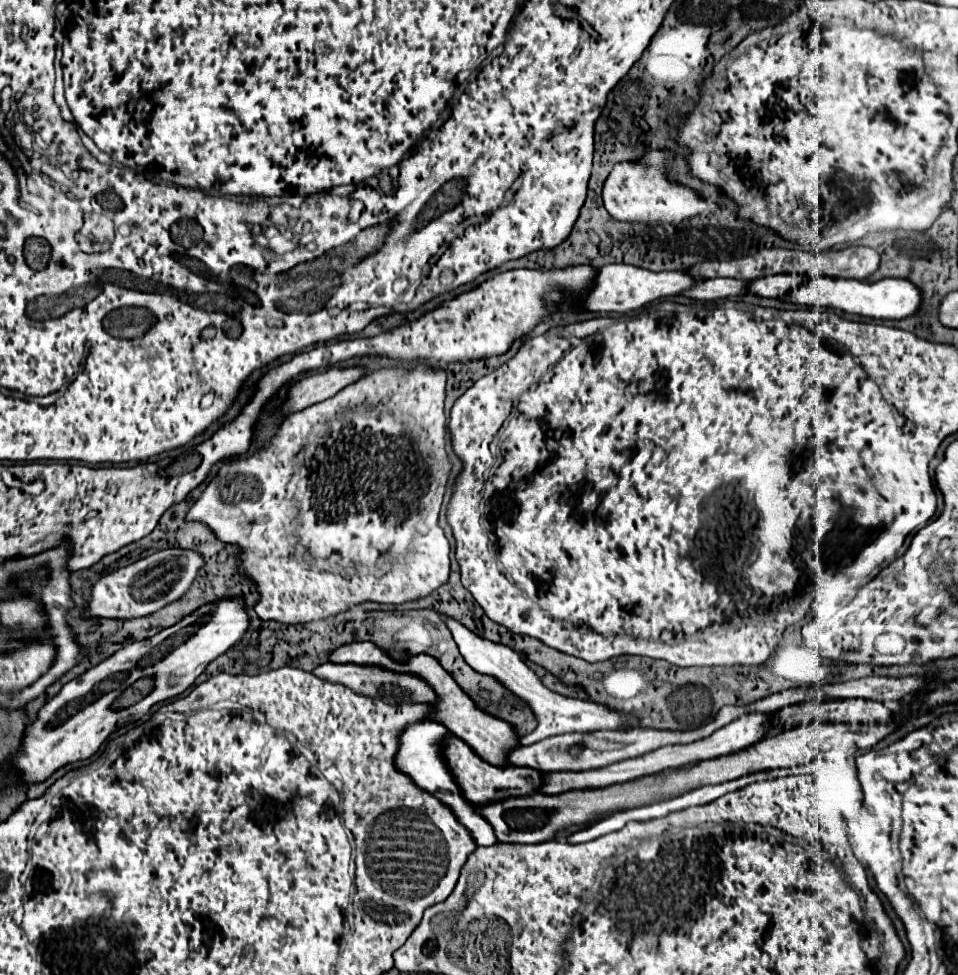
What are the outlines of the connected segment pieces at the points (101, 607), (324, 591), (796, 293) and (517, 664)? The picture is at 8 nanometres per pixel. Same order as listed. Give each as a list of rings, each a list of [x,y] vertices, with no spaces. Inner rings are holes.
[[[160,549],[144,559],[138,559],[132,565],[120,567],[108,575],[104,575],[92,589],[90,603],[84,605],[88,617],[118,617],[118,619],[130,619],[130,617],[142,617],[150,615],[164,605],[180,599],[194,579],[198,577],[200,569],[204,569],[204,559],[200,553],[192,549]]]
[[[424,365],[416,367],[414,371],[406,371],[406,369],[374,371],[366,377],[362,377],[360,381],[356,381],[352,387],[348,385],[346,389],[336,393],[334,397],[326,399],[324,403],[316,403],[304,411],[292,413],[284,421],[284,425],[280,427],[278,435],[272,439],[270,447],[260,449],[258,455],[254,453],[250,457],[232,459],[220,467],[218,475],[210,481],[210,485],[206,487],[202,497],[192,505],[192,509],[188,511],[186,517],[188,517],[188,521],[208,523],[208,527],[218,535],[220,541],[240,545],[240,549],[244,551],[242,571],[246,575],[254,577],[254,581],[258,583],[258,591],[262,593],[262,599],[254,605],[254,611],[260,619],[274,619],[280,623],[306,623],[306,621],[316,621],[322,617],[336,615],[336,613],[348,609],[352,603],[362,603],[362,601],[400,605],[404,601],[430,595],[436,587],[440,587],[448,579],[450,545],[448,545],[444,531],[436,525],[440,503],[442,503],[442,497],[446,491],[448,471],[450,471],[450,463],[444,453],[444,445],[446,445],[444,387],[446,387],[446,373],[434,371]],[[388,431],[400,431],[404,441],[392,441],[392,433],[388,433]]]
[[[818,277],[810,279],[808,283],[800,285],[798,289],[784,295],[786,301],[798,303],[798,305],[816,305],[822,309],[840,309],[846,313],[856,313],[862,317],[872,319],[908,319],[916,309],[920,309],[922,293],[920,289],[908,281],[908,279],[880,279],[876,283],[864,283],[858,279],[832,279],[832,277]]]
[[[440,613],[440,619],[452,631],[452,637],[458,643],[462,657],[466,659],[468,665],[472,665],[472,669],[476,669],[478,673],[496,677],[504,687],[512,689],[512,693],[522,697],[530,705],[530,709],[536,713],[538,727],[530,735],[524,735],[520,745],[528,745],[528,743],[552,737],[552,735],[562,735],[562,733],[586,733],[586,731],[590,733],[590,731],[600,731],[600,729],[624,729],[624,727],[640,725],[640,719],[634,713],[616,711],[608,705],[594,703],[594,701],[564,697],[564,695],[558,695],[558,693],[546,689],[542,685],[542,681],[534,675],[534,671],[528,669],[528,665],[522,661],[522,657],[516,651],[512,651],[510,647],[488,641],[476,633],[470,633],[470,629],[466,625],[460,625],[454,617],[444,617],[444,613]]]

